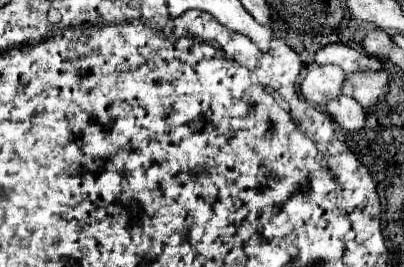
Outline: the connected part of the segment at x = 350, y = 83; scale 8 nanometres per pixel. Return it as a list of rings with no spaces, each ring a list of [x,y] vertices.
[[[360,70],[356,74],[346,74],[342,90],[342,94],[352,96],[364,108],[372,108],[386,96],[386,92],[388,92],[388,72],[384,70],[380,72]]]

